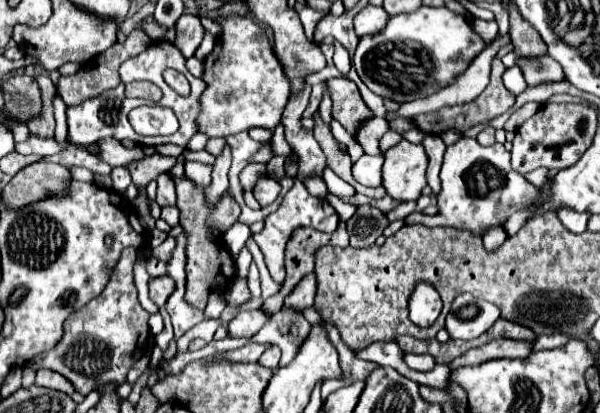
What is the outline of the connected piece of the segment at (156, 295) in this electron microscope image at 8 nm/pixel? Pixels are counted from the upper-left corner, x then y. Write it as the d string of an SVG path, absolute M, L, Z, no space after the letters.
M163 275L163 277L155 277L155 279L149 279L149 297L155 305L165 305L167 297L173 293L175 289L175 281L169 277L169 275Z

